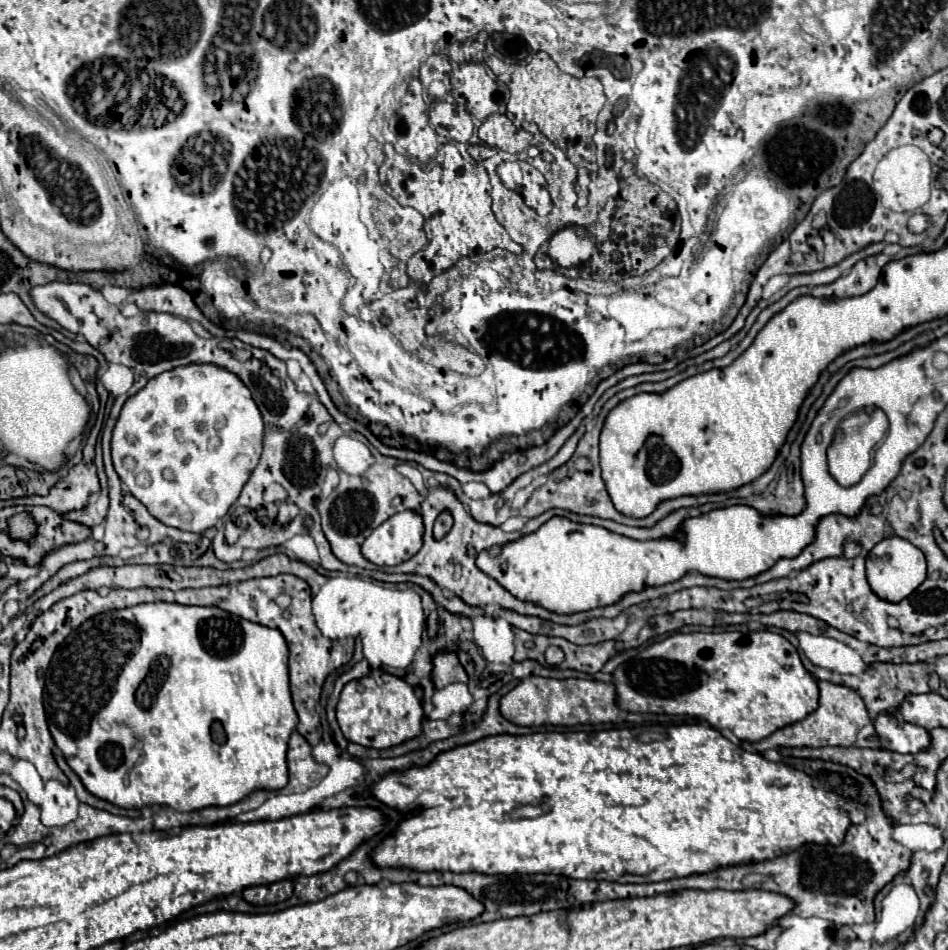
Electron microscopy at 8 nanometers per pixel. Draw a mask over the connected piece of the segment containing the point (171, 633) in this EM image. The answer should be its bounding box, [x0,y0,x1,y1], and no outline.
[44,603,298,809]

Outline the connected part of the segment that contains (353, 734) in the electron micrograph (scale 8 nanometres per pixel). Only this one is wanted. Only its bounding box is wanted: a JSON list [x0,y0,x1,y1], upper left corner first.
[336,673,423,749]

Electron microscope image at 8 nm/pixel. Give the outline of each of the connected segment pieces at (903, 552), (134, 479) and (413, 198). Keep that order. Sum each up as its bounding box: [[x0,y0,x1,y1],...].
[[866,536,927,601],[112,363,264,533],[380,143,522,283]]

